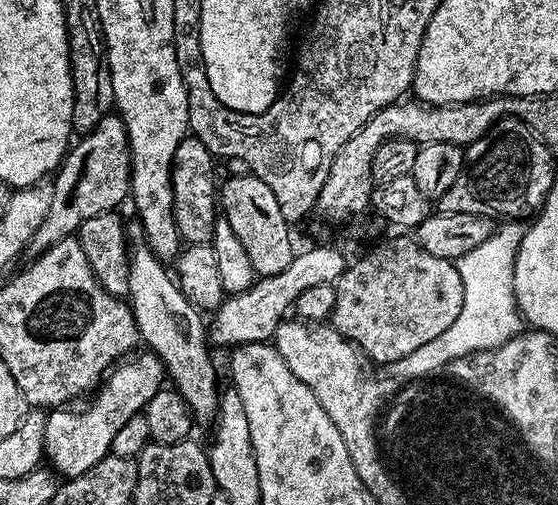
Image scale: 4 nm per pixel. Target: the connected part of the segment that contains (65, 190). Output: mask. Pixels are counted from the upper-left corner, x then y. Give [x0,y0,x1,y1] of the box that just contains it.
[29,112,131,256]

